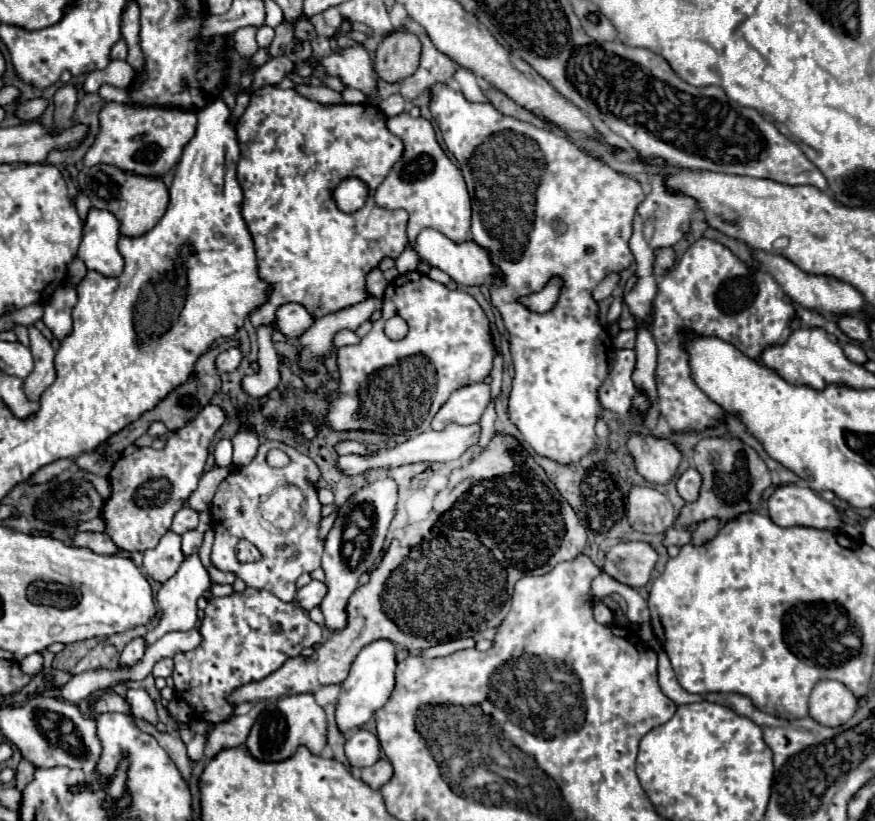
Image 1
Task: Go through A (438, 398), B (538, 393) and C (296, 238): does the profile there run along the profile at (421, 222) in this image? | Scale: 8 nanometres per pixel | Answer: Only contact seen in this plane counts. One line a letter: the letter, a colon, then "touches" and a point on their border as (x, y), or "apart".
A: touches (408, 271)
B: touches (469, 197)
C: touches (385, 178)

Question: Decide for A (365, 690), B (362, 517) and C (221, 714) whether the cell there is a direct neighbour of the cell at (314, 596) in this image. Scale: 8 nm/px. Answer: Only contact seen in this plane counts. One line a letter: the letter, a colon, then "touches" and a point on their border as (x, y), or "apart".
A: apart
B: touches (325, 594)
C: touches (300, 606)

